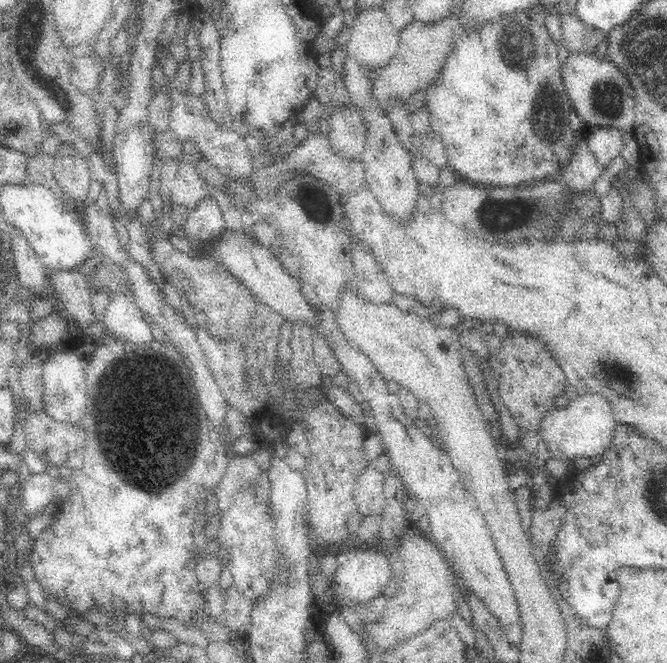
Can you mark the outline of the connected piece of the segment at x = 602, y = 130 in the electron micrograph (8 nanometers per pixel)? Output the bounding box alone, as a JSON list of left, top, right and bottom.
[588,127,623,168]

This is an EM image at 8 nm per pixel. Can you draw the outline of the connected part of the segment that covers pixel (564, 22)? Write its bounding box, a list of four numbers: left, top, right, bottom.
[557,13,606,53]

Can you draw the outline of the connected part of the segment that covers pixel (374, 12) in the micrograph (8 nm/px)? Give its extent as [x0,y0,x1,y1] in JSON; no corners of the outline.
[346,7,400,70]

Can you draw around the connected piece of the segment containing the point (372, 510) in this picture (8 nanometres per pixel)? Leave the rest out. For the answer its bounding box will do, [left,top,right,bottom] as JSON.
[353,463,385,517]

